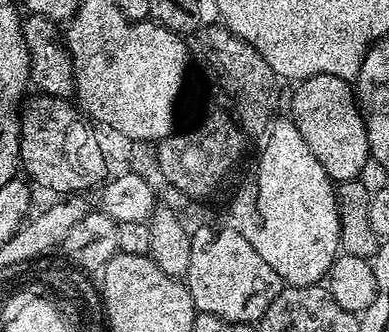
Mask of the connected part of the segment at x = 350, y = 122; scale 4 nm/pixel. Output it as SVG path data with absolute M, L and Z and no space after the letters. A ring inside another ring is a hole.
M310 76L299 83L292 94L290 120L306 140L306 148L314 152L314 160L326 168L333 183L355 182L364 165L369 165L368 134L356 101L354 86L349 79L338 76Z

